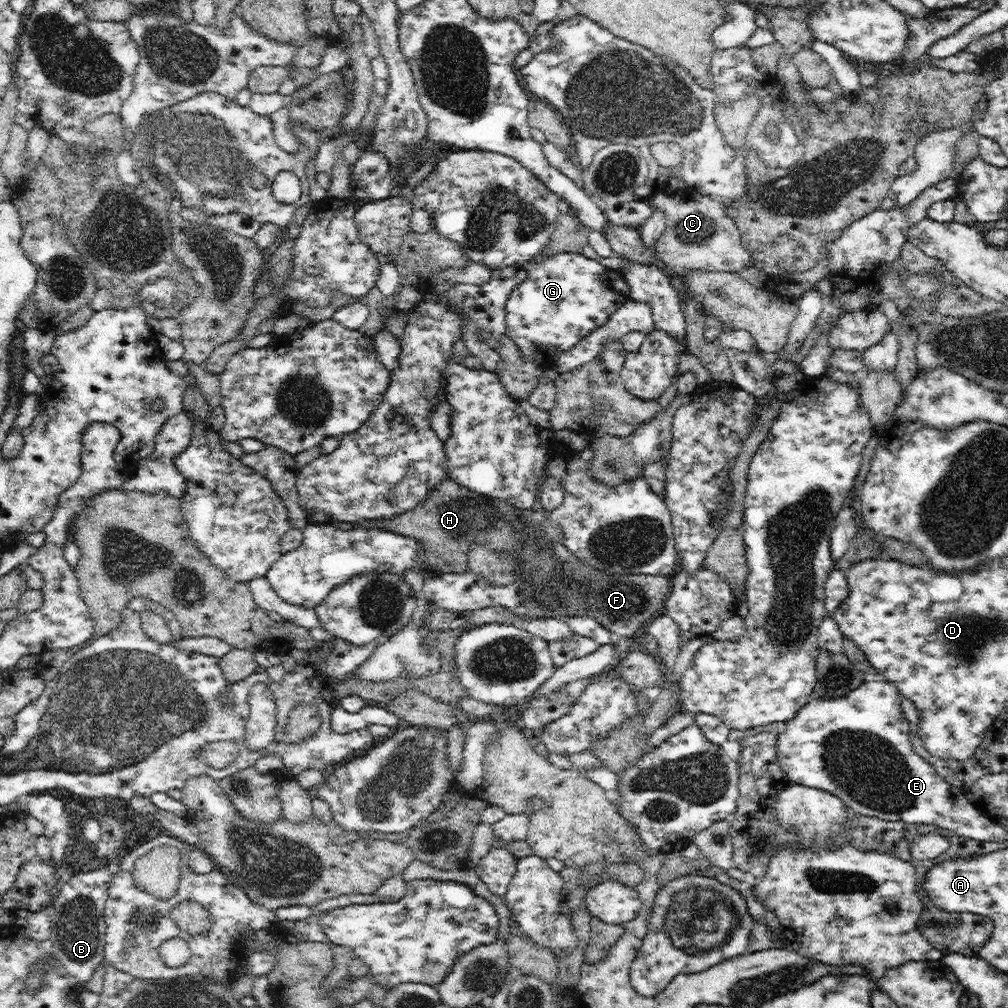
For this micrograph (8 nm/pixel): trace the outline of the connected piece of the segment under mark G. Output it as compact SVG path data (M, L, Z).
M561 252L539 260L536 268L527 272L527 277L509 294L505 306L505 334L513 340L528 362L533 362L546 371L558 354L570 350L584 336L600 328L618 310L618 306L622 306L631 296L630 285L619 273L608 270L600 262L577 252Z

